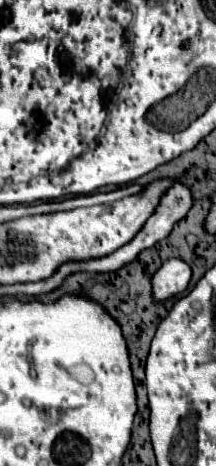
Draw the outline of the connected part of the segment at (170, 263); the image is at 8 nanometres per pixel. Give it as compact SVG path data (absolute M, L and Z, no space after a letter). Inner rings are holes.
M178 258L166 260L156 274L152 276L152 298L154 302L162 304L170 298L174 298L176 294L184 292L188 288L190 282L190 266Z

